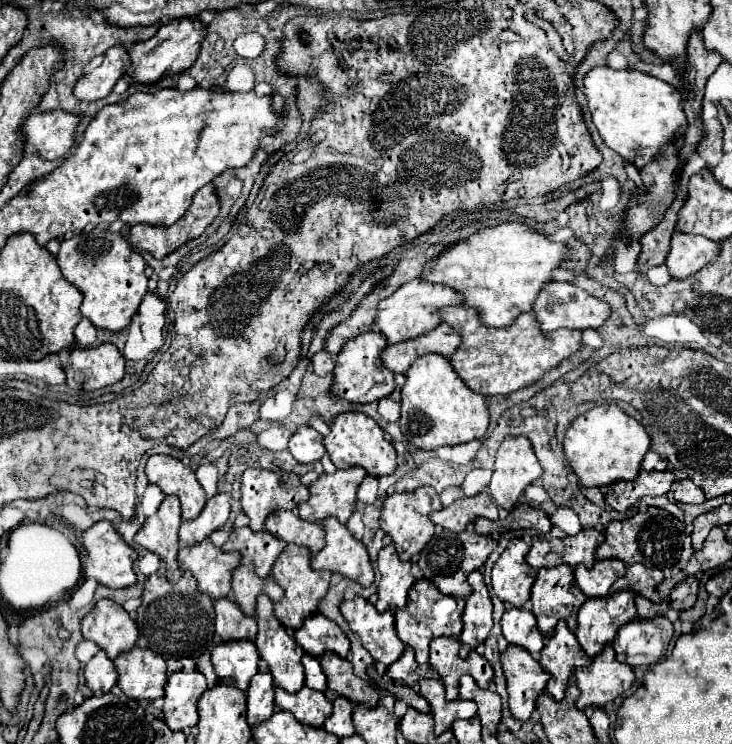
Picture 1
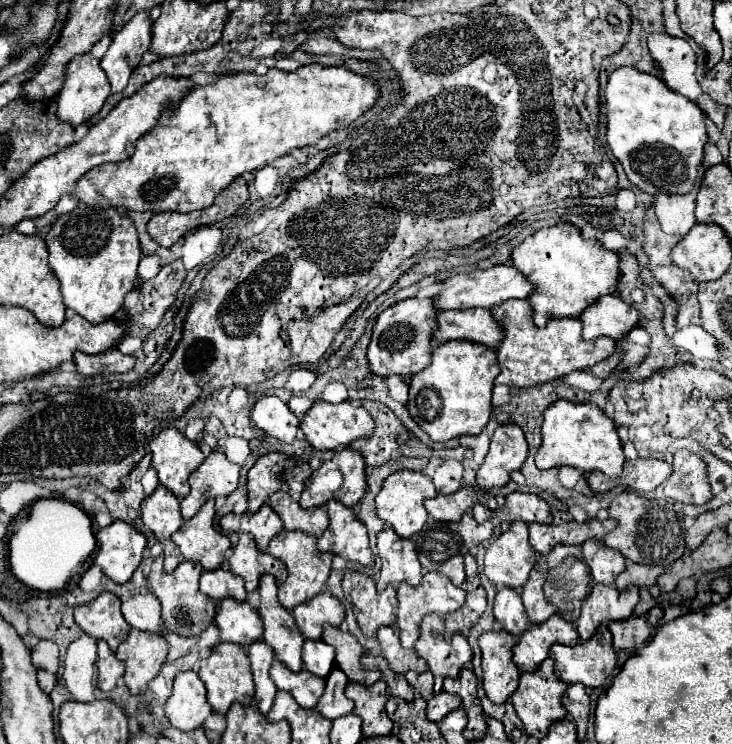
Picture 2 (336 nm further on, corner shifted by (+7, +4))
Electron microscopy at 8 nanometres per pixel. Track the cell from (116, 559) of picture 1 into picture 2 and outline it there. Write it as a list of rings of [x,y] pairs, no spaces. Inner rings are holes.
[[[114,520],[110,526],[96,534],[98,550],[94,564],[116,584],[124,584],[132,578],[142,560],[146,538],[122,520]]]

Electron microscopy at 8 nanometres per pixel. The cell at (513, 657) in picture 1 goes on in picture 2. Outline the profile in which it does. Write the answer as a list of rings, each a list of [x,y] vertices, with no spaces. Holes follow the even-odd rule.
[[[504,630],[484,632],[480,636],[484,690],[494,704],[504,704],[518,688],[520,672],[512,662],[512,648],[516,638]]]

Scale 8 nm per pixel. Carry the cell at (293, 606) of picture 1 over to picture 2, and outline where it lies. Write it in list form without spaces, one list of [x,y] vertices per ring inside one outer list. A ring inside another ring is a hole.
[[[282,530],[280,534],[276,534],[270,540],[268,546],[268,554],[272,554],[274,558],[282,560],[288,568],[288,578],[286,582],[282,582],[278,586],[278,600],[286,610],[294,610],[296,604],[302,604],[310,598],[314,598],[316,594],[320,594],[324,590],[324,584],[328,580],[330,574],[330,562],[332,562],[332,554],[324,554],[316,548],[316,538],[304,532],[290,532],[290,530]]]

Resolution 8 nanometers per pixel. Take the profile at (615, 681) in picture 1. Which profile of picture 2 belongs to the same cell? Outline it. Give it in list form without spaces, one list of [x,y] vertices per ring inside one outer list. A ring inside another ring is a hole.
[[[602,624],[596,634],[588,642],[580,642],[576,648],[572,646],[552,646],[554,662],[556,662],[556,676],[566,684],[584,684],[588,688],[602,686],[616,668],[616,652],[612,650],[612,634],[606,624]]]

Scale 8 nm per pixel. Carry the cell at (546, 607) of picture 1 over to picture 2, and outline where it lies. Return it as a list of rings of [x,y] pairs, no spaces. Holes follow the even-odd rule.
[[[562,544],[544,556],[544,566],[536,566],[530,572],[530,578],[528,578],[526,586],[522,588],[522,602],[524,602],[528,620],[532,624],[542,624],[552,614],[560,614],[566,620],[570,620],[574,610],[576,610],[576,618],[578,618],[578,606],[584,602],[588,592],[590,592],[590,572],[582,560],[580,546]]]

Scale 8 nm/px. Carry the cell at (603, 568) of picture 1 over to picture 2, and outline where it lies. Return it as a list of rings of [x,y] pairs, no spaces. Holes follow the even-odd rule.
[[[588,540],[582,544],[582,556],[596,584],[610,586],[616,580],[616,576],[626,570],[624,556],[596,540]]]

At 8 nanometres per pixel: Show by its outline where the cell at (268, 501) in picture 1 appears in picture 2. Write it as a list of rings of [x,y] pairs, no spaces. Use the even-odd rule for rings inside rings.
[[[278,452],[260,456],[248,472],[248,502],[250,512],[256,512],[268,502],[270,494],[282,490],[290,496],[300,496],[312,470],[306,460],[284,456]]]

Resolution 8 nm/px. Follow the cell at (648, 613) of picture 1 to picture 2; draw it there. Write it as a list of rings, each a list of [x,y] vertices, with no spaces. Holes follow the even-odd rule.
[[[642,588],[640,590],[640,602],[638,602],[638,606],[634,608],[634,614],[644,614],[644,612],[648,612],[650,608],[654,608],[656,606],[656,598],[652,598],[652,594],[646,590],[646,588]]]

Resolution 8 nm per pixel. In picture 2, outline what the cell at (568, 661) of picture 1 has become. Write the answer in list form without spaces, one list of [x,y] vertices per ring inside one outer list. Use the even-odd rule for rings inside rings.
[[[554,614],[544,624],[526,630],[514,646],[514,662],[520,672],[536,672],[554,644],[576,646],[580,642],[576,628],[562,616]]]

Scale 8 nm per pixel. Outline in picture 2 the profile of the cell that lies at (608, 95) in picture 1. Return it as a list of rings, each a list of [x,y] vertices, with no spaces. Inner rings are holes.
[[[636,68],[614,70],[604,88],[604,98],[608,118],[606,140],[628,180],[652,196],[656,196],[656,192],[690,192],[698,178],[706,144],[702,110],[688,98],[670,90],[658,76]]]

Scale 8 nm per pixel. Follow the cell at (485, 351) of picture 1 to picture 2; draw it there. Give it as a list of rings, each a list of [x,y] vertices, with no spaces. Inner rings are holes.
[[[506,300],[490,308],[494,320],[504,328],[504,338],[496,348],[500,374],[496,376],[494,384],[506,384],[512,388],[530,388],[550,380],[556,380],[564,374],[574,370],[584,370],[594,366],[596,362],[608,358],[616,346],[614,340],[596,338],[596,340],[582,340],[582,324],[578,318],[564,318],[564,320],[548,320],[544,328],[538,328],[532,322],[532,308],[528,300]]]

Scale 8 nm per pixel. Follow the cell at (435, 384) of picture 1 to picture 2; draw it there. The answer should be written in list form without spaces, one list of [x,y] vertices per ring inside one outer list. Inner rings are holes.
[[[450,340],[432,350],[428,368],[412,376],[408,412],[414,422],[434,440],[446,442],[458,436],[478,436],[490,420],[492,382],[500,368],[492,348],[476,342]]]

